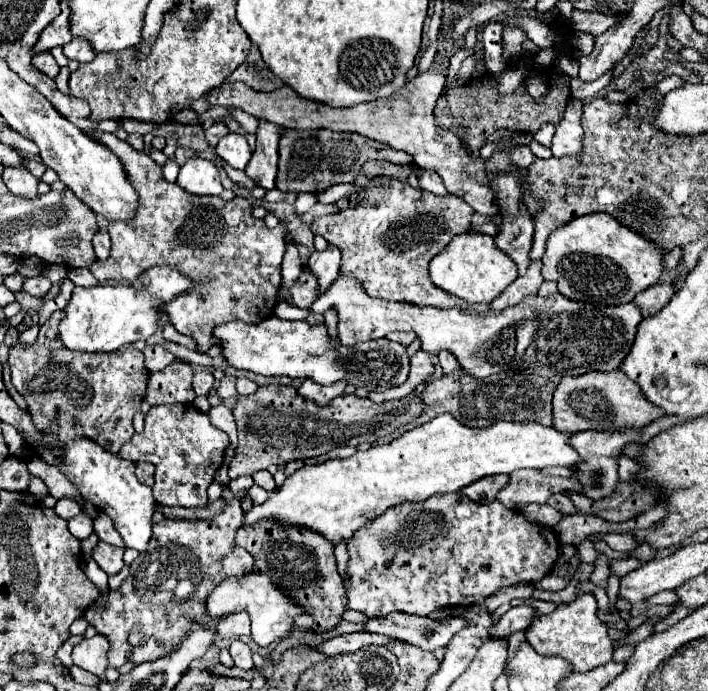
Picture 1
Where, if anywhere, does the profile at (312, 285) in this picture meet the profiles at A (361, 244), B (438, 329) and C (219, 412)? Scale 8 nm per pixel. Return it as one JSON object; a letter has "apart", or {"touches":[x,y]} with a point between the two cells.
{"A":"apart","B":{"touches":[306,307]},"C":"apart"}

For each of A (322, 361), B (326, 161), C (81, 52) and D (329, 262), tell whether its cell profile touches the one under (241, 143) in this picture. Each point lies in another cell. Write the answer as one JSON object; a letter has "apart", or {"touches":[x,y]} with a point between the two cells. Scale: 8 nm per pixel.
{"A":"apart","B":"apart","C":"apart","D":"apart"}

